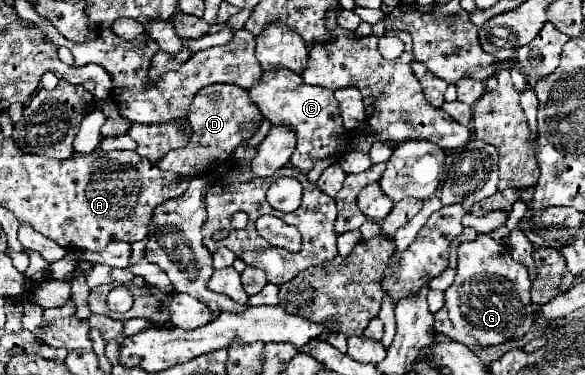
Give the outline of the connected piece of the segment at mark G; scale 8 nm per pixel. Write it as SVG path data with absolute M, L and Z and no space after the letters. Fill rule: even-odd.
M480 233L476 241L458 247L456 281L446 289L446 303L434 315L434 329L458 343L472 347L502 345L524 337L534 325L534 305L530 303L528 269L516 263L508 249L492 237Z

